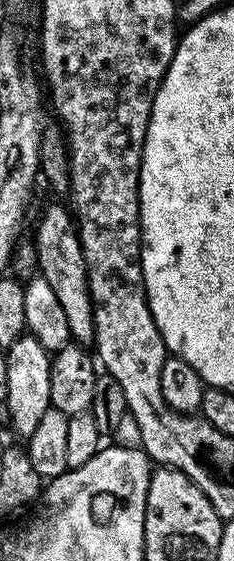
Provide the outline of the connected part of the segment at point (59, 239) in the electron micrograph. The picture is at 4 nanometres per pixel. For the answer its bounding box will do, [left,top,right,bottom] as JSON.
[37,207,95,344]

